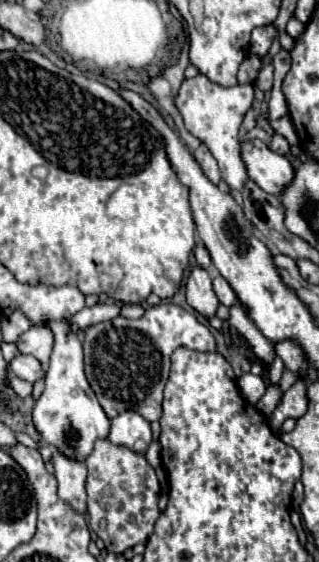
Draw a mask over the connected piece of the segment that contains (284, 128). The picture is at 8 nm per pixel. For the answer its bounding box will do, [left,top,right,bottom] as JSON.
[271,115,299,145]

